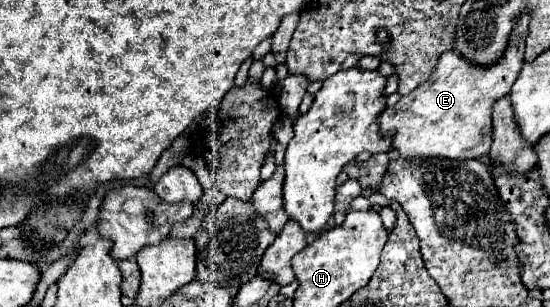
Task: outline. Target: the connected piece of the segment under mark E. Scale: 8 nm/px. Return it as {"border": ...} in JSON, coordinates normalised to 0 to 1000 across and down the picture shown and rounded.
{"border":[[[949,52],[938,91],[927,111],[927,143],[898,215],[873,221],[862,208],[844,208],[829,169],[807,169],[807,182],[796,189],[793,221],[782,241],[782,261],[749,293],[742,313],[731,313],[716,345],[705,345],[687,378],[691,436],[713,436],[713,482],[727,495],[727,515],[749,521],[756,508],[764,515],[815,515],[815,521],[847,521],[847,515],[876,515],[887,502],[887,482],[895,469],[895,339],[924,306],[924,287],[931,280],[931,261],[945,241],[949,195],[953,195],[953,130],[960,104],[960,52]]]}

